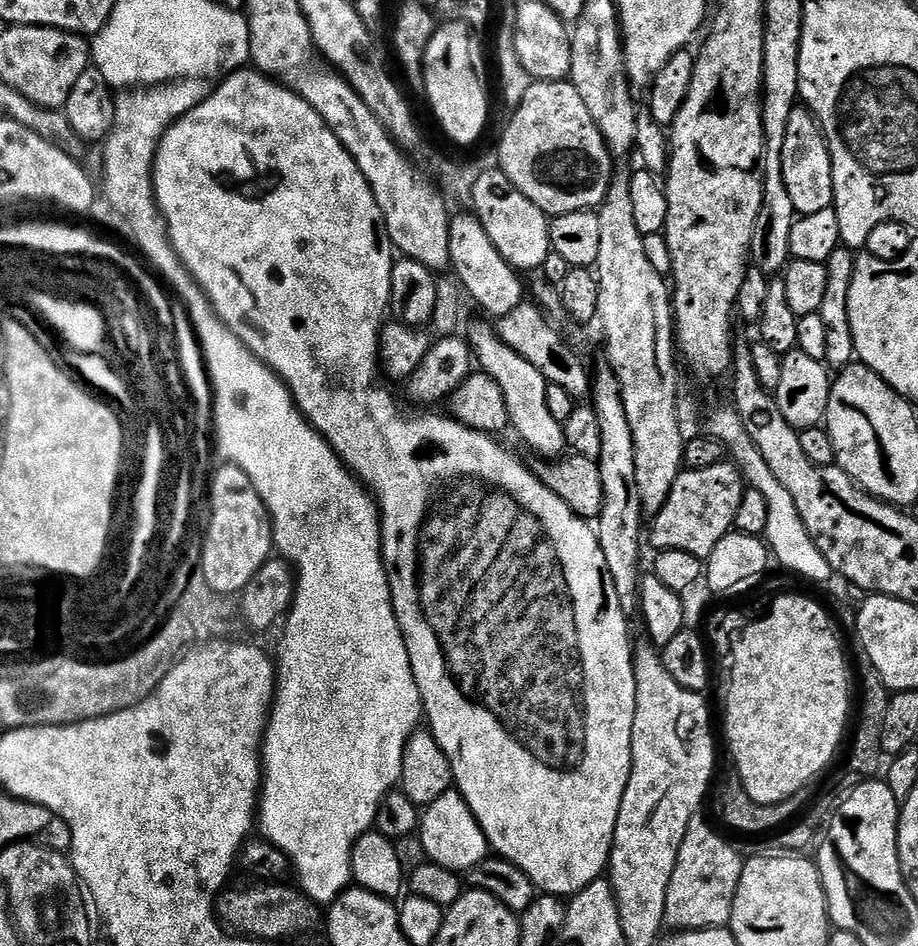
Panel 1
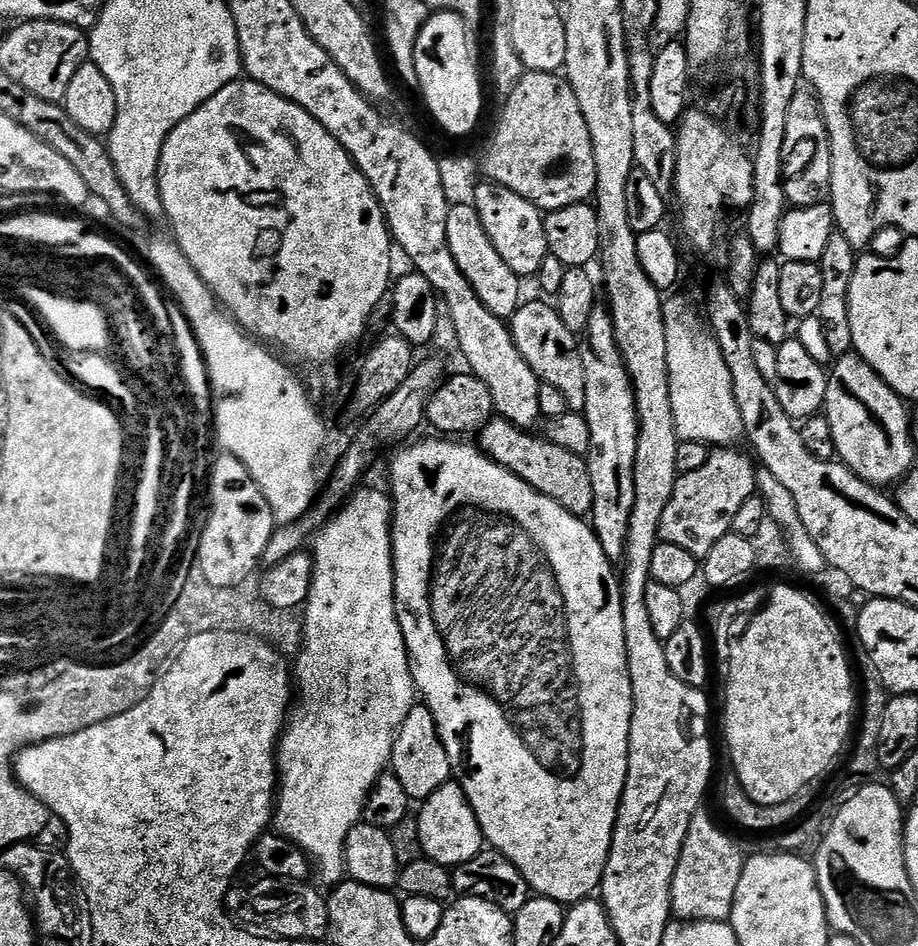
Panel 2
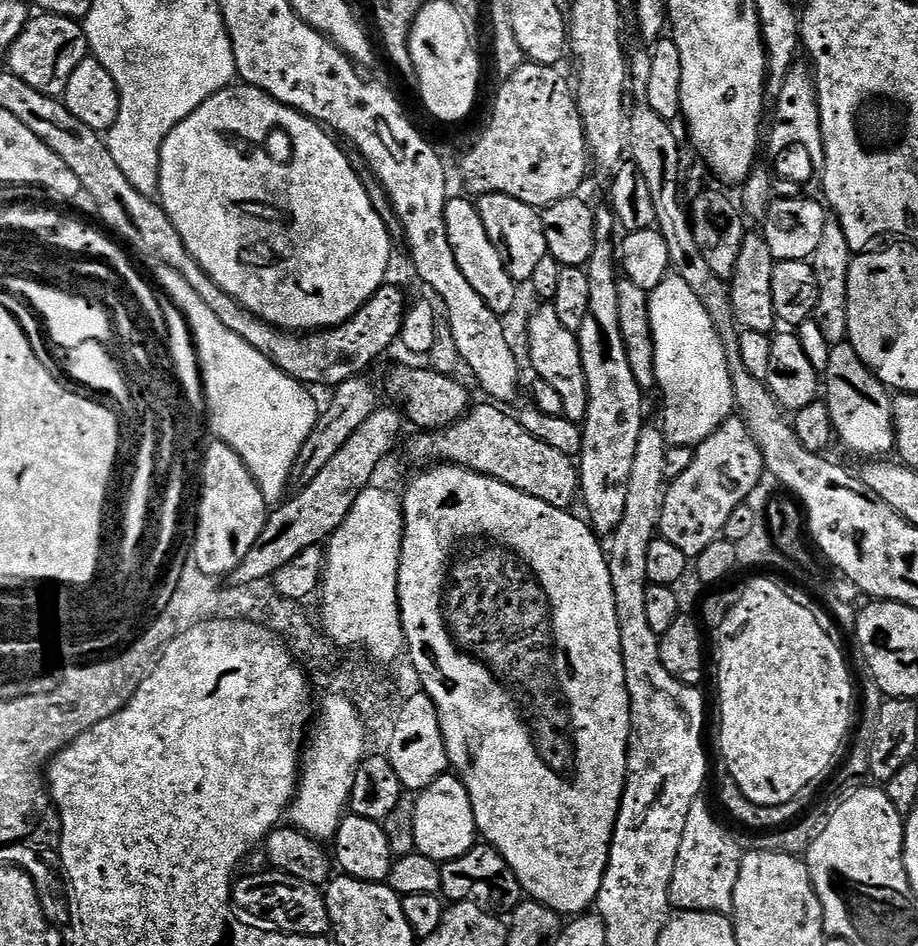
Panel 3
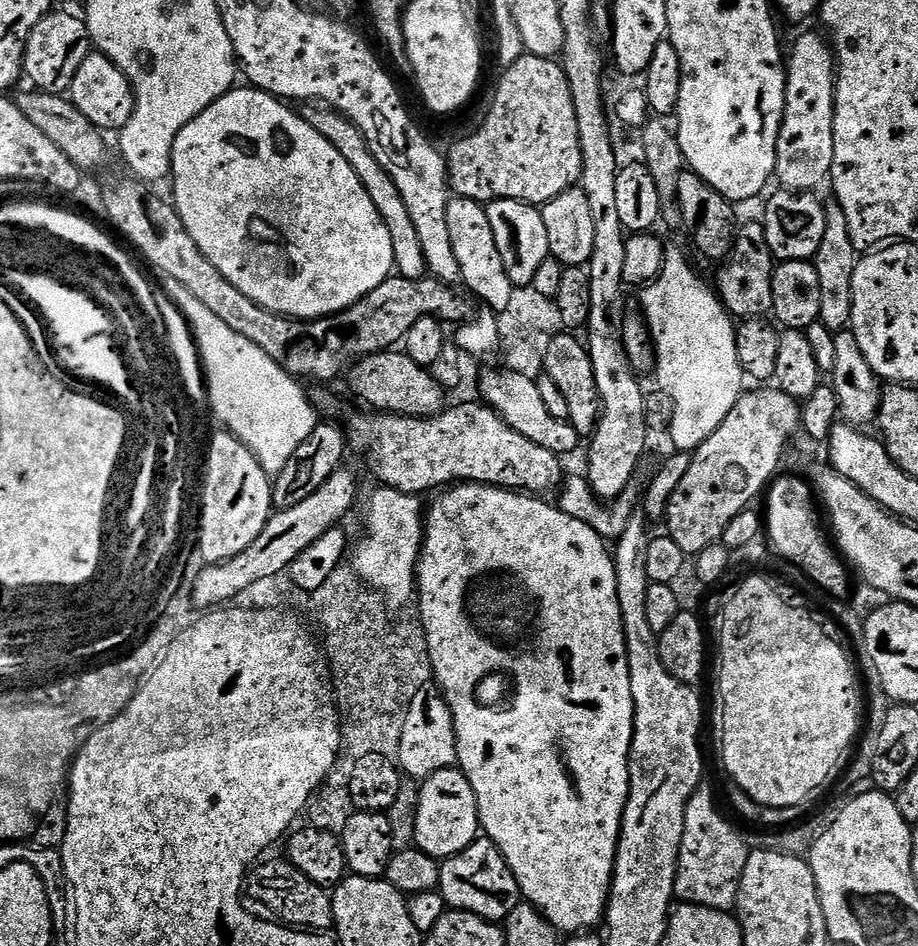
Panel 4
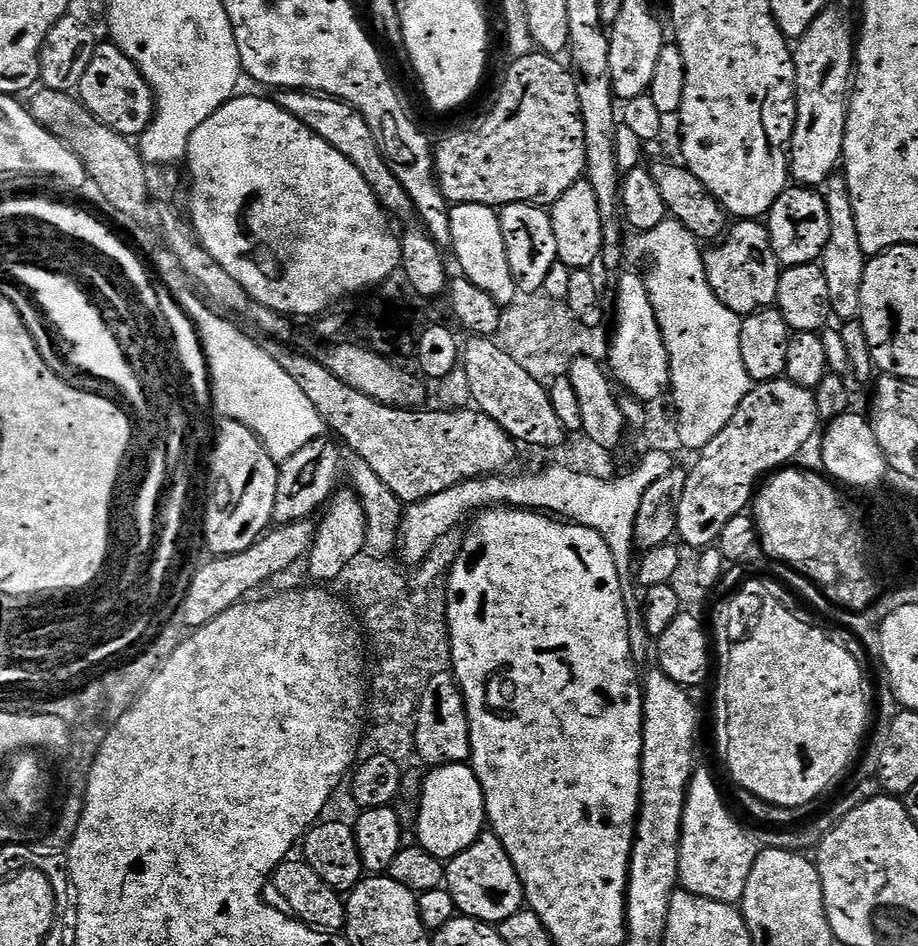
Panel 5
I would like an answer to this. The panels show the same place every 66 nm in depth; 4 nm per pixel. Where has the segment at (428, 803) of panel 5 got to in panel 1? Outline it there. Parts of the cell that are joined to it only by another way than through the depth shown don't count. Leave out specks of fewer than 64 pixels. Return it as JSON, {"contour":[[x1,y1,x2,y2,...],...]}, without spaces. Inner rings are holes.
{"contour":[[455,790,442,793,432,804,423,809,422,819,418,825,420,844,429,861,450,868,457,874,467,873,468,869,478,866,489,859,490,845,480,829,480,823,474,818,464,797]]}

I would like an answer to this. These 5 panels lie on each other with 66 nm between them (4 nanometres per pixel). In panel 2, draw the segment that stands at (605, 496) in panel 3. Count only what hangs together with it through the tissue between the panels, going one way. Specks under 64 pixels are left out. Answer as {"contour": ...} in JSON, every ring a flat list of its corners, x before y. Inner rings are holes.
{"contour":[[597,306,590,314,590,322,586,326,586,330,580,340,580,353,582,354,582,370,586,370,586,402,584,403,582,415,586,418,586,422,590,426,590,450,588,451,586,459,588,469,590,470,590,486,594,486,594,506,592,507,590,517,590,527,595,532,598,542,602,546,602,550,608,555,608,559,613,562,620,562,624,559,624,547,626,546,626,538,630,530,630,514,634,514,634,462,636,461,636,451,638,450,638,430,640,429,640,423,638,422,638,414,636,413,636,391,632,388,632,379,630,378,628,367,622,358,620,347,614,334,612,314,607,307]]}

